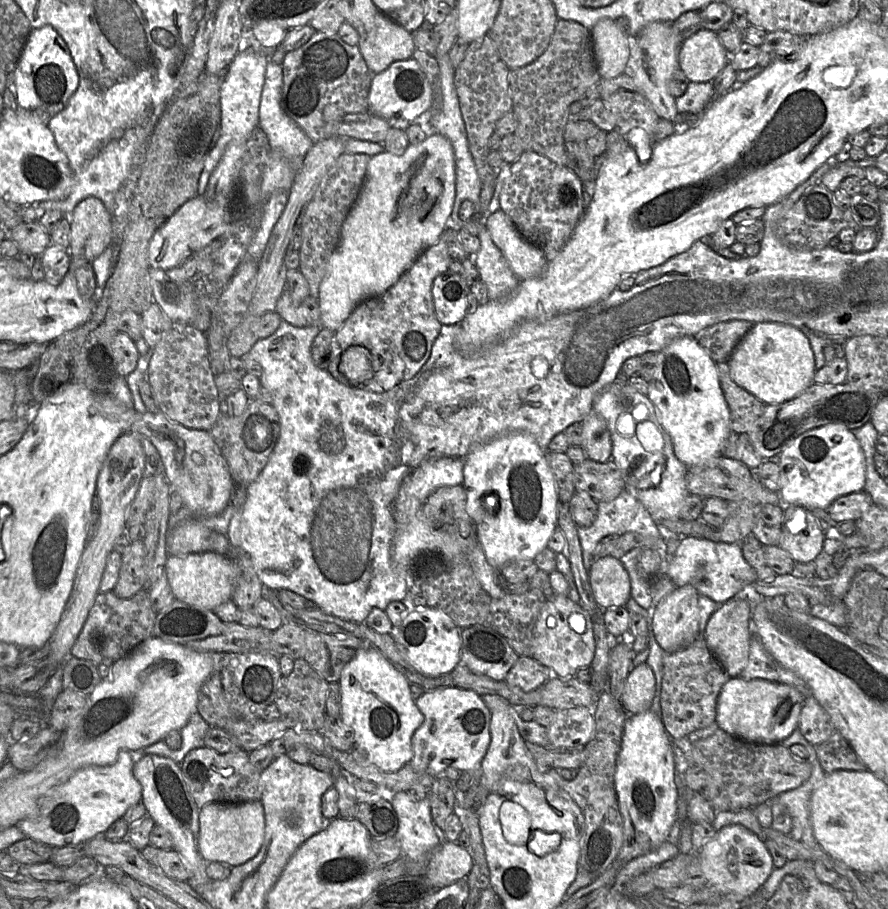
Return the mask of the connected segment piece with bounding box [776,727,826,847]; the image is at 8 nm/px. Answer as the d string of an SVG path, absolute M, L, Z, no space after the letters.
M797 727L789 737L782 741L789 748L793 744L802 744L810 752L809 763L811 765L811 776L799 787L779 794L776 799L785 806L791 817L800 823L803 835L802 841L807 847L818 846L815 838L812 820L810 816L810 801L814 791L821 785L826 773L823 771L816 754L816 747L809 743Z

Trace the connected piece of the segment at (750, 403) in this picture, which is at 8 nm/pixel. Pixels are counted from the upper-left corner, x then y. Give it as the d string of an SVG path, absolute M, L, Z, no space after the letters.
M719 362L716 366L730 411L731 430L737 434L747 434L763 414L766 405L733 381L728 362Z

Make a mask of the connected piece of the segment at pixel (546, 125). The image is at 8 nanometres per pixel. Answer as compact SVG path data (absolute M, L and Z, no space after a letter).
M559 19L545 52L532 63L509 72L512 111L517 120L514 134L524 150L544 155L575 172L578 163L567 155L563 138L564 128L570 119L569 106L579 101L600 79L590 30L578 22Z

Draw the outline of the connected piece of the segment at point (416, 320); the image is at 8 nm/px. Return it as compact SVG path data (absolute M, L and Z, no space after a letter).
M444 236L427 248L398 281L384 294L368 298L356 306L344 324L336 331L341 351L360 346L370 354L373 376L365 382L351 382L340 375L331 361L327 370L338 382L374 393L386 392L399 383L413 378L427 362L442 324L436 317L432 284L450 262Z

